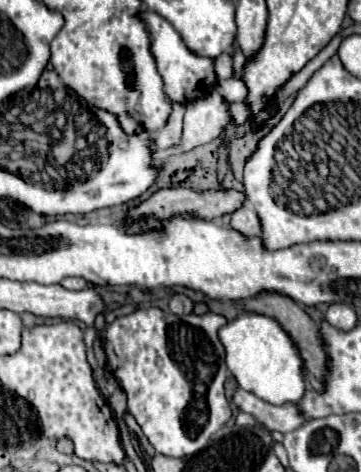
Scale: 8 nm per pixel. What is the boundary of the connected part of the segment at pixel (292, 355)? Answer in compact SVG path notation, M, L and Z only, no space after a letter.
M245 310L219 330L219 340L225 348L227 368L235 376L239 388L275 406L299 404L305 396L307 380L299 346L275 318Z

